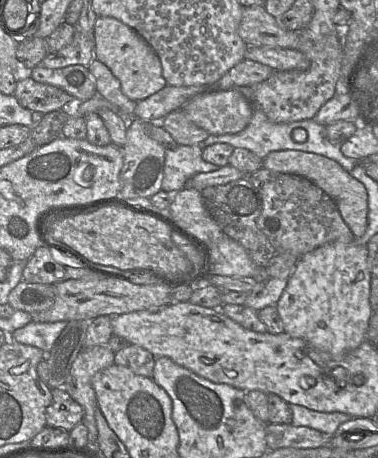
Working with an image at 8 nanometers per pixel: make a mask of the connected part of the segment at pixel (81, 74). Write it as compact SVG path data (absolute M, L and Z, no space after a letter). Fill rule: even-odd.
M38 65L31 71L33 80L59 87L80 101L87 101L97 93L89 69L83 65L71 65L59 69Z

